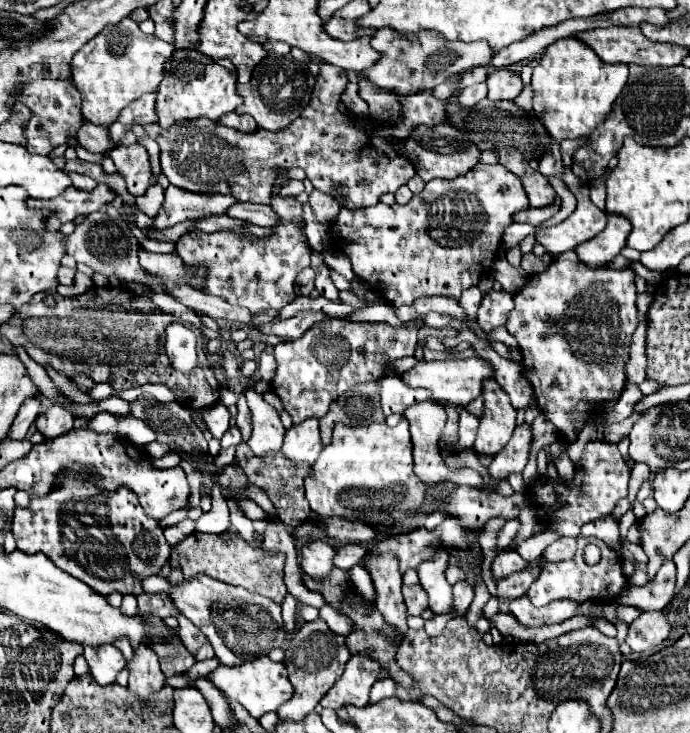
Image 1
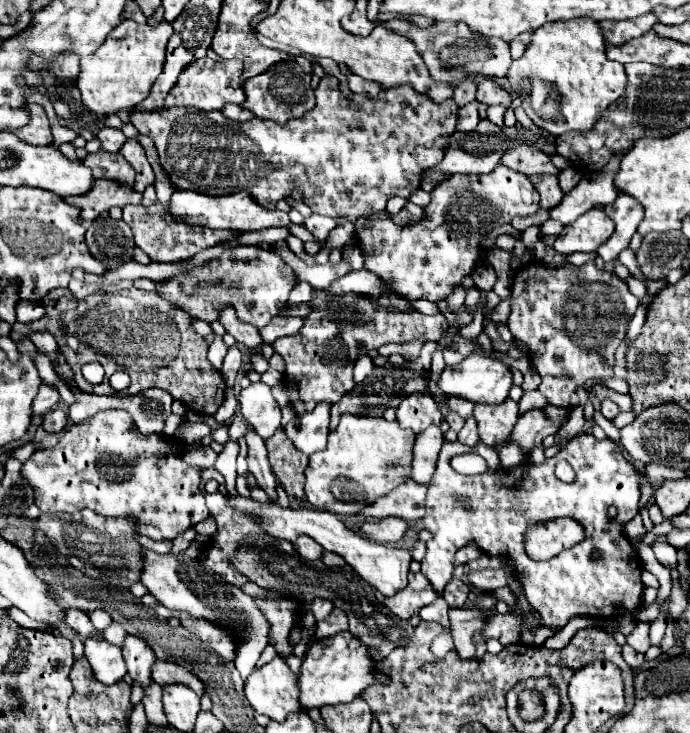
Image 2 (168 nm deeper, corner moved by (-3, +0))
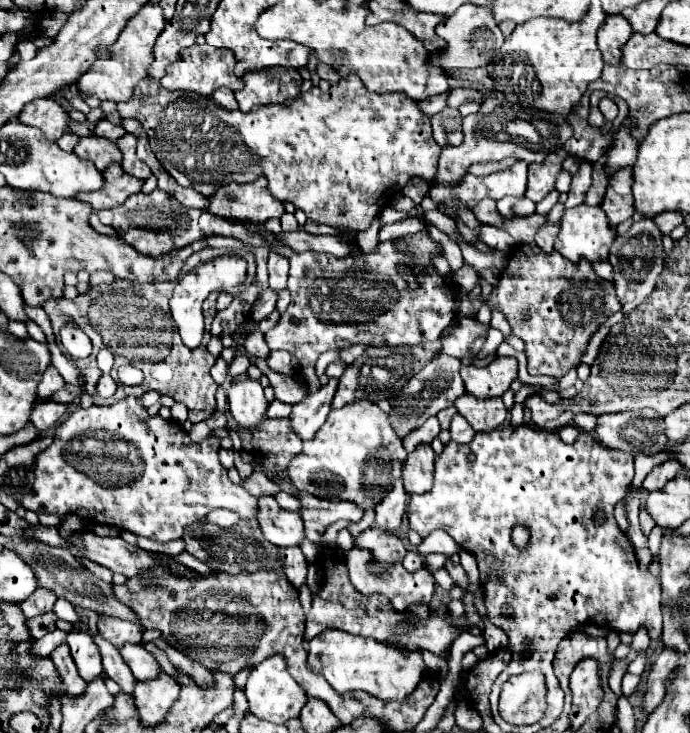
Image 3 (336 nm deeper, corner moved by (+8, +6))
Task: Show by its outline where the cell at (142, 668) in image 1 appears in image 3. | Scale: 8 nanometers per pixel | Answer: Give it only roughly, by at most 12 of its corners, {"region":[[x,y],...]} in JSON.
{"region":[[99,616],[97,628],[115,648],[141,642],[141,624]]}

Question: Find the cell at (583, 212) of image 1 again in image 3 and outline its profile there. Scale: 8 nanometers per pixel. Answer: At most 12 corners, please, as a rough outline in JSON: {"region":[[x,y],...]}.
{"region":[[599,206],[565,210],[555,250],[607,260],[615,228]]}

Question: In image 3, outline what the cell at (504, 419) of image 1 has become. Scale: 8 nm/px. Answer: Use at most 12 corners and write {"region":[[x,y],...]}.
{"region":[[457,398],[455,408],[477,432],[507,420],[501,398]]}

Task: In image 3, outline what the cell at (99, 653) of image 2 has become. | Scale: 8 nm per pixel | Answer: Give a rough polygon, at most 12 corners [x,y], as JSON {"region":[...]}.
{"region":[[67,634],[71,656],[85,682],[103,674],[91,634]]}

